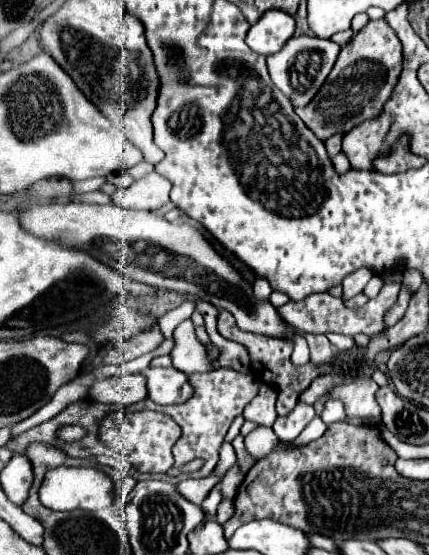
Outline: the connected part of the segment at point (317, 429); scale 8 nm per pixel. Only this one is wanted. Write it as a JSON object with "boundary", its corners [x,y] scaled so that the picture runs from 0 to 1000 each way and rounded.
{"boundary":[[[732,751],[718,766],[713,766],[713,773],[681,795],[681,798],[690,798],[690,802],[709,802],[709,798],[723,798],[723,795],[732,795],[732,791],[741,791],[741,787],[751,787],[755,780],[760,780],[760,766],[755,766],[755,759],[746,755],[746,751]]]}

